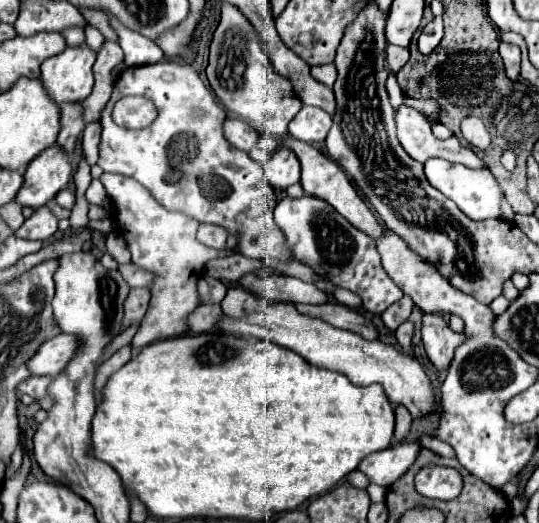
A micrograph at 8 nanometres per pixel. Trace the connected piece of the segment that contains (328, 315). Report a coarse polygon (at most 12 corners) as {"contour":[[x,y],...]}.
{"contour":[[340,303],[302,305],[302,315],[372,341],[378,329]]}

